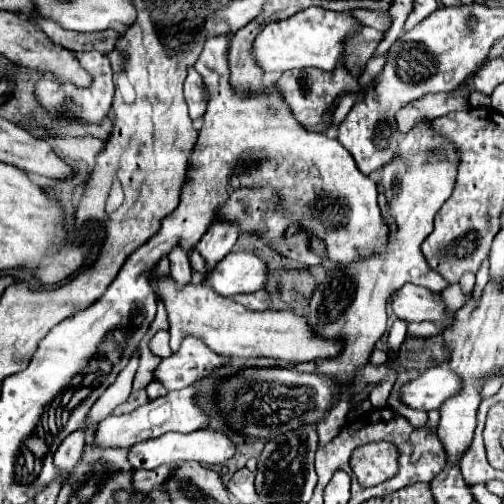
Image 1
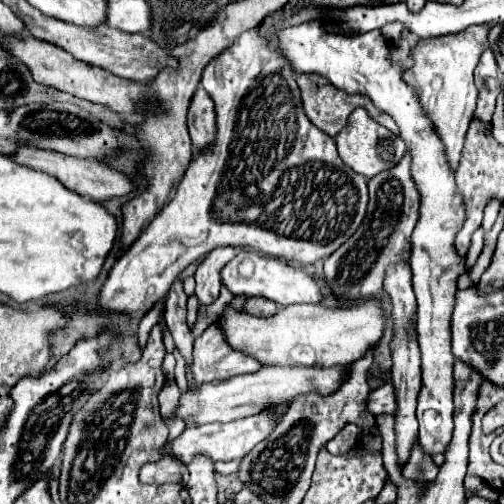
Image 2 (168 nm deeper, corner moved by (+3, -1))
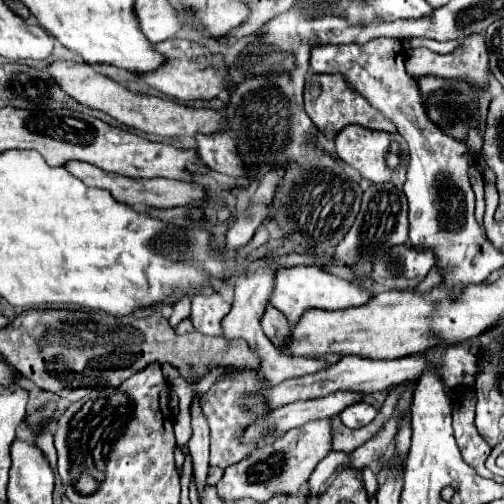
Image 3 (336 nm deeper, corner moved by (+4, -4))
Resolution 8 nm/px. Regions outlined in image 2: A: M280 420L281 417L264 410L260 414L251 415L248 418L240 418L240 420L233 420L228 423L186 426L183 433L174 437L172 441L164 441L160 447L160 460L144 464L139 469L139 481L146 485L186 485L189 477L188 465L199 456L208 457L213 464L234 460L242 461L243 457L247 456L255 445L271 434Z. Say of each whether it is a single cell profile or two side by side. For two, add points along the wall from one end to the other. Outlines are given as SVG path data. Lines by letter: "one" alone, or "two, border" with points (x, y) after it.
A: two, border (161, 458), (172, 458), (177, 462), (187, 465)

